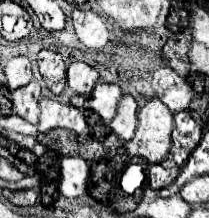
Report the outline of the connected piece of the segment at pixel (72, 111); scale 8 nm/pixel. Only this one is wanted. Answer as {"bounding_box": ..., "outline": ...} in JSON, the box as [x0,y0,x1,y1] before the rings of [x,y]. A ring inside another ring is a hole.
{"bounding_box":[38,99,88,133],"outline":[[[42,99],[40,101],[40,121],[38,131],[46,133],[52,129],[68,129],[72,133],[88,133],[88,123],[84,119],[84,111],[76,109],[68,103],[60,103],[54,99]]]}

